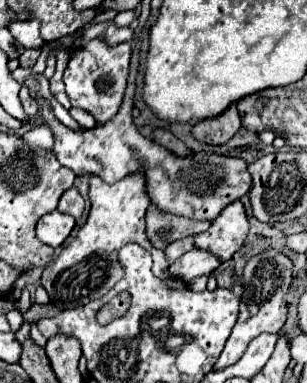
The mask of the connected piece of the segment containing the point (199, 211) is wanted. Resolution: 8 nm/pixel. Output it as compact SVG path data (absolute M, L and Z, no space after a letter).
M140 39L132 41L132 43L134 43L134 51L132 51L128 91L126 91L120 111L108 123L98 125L94 129L72 131L54 117L47 100L37 100L39 112L56 137L52 151L56 153L58 161L64 167L74 171L74 175L98 175L106 183L116 183L122 177L142 173L146 177L146 193L158 209L172 213L172 215L212 221L218 217L218 213L226 205L238 201L242 195L246 195L250 191L252 177L248 173L248 165L242 159L224 157L218 153L212 153L212 155L194 153L190 157L178 157L178 155L170 153L168 149L160 147L158 143L142 137L136 131L136 127L132 123L132 95L134 95L134 79L136 79L136 71L138 71Z

